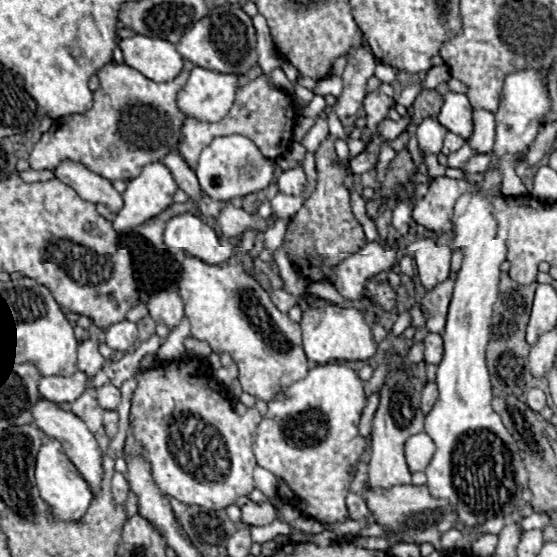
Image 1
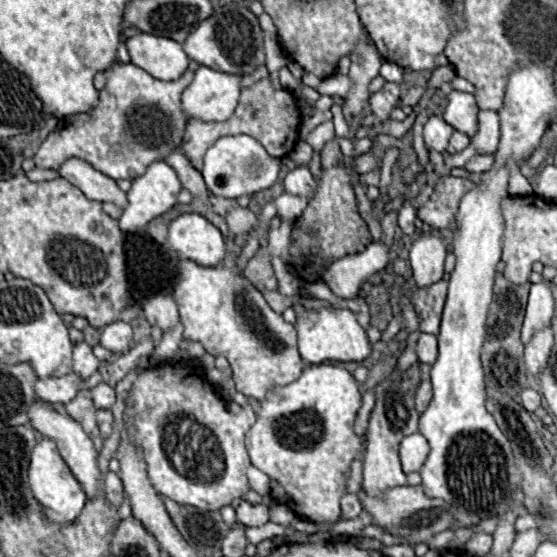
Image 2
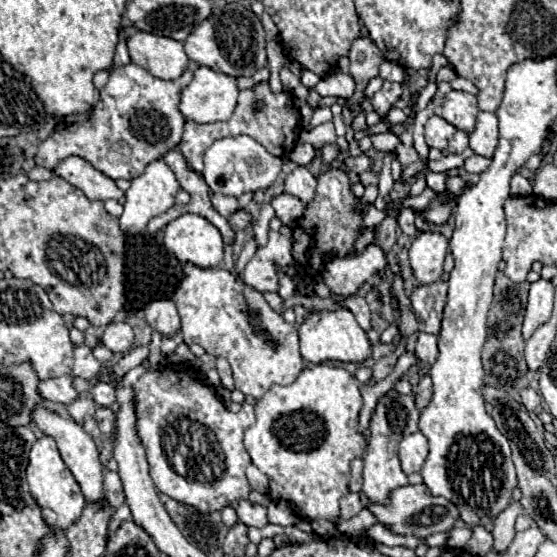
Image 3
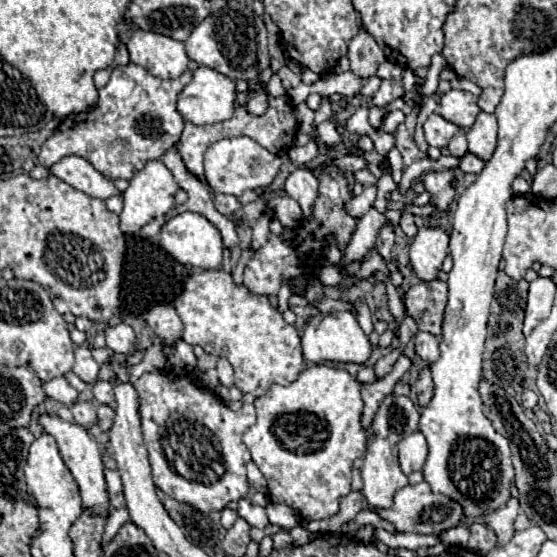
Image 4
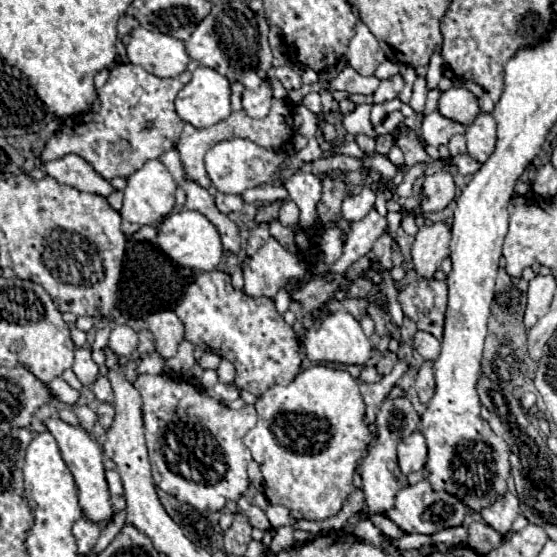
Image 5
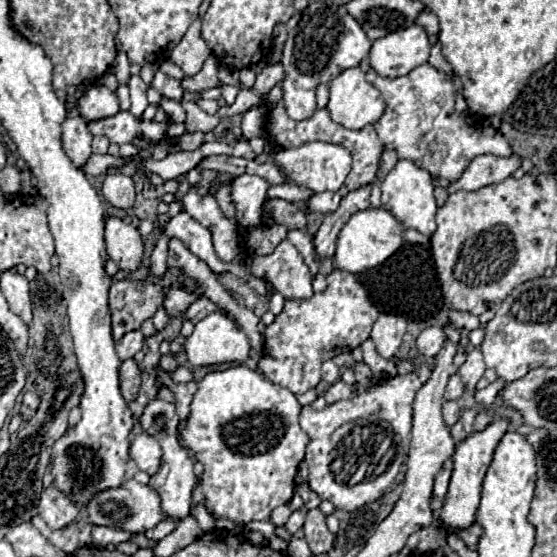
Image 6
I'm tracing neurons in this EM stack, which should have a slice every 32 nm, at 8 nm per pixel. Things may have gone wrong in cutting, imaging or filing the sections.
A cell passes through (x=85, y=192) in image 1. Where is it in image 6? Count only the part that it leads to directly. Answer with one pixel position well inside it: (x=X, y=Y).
(x=482, y=171)

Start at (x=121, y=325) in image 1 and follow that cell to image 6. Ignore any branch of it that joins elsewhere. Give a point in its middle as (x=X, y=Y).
(x=429, y=343)

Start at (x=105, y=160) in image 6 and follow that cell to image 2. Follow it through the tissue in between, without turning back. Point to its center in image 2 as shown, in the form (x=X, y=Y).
(x=481, y=163)

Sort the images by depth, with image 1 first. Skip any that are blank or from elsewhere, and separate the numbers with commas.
1, 2, 3, 4, 5, 6

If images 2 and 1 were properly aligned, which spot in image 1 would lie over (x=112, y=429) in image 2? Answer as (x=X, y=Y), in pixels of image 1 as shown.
(x=118, y=428)

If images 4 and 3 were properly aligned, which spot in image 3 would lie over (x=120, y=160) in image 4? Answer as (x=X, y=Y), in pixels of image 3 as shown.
(x=120, y=160)

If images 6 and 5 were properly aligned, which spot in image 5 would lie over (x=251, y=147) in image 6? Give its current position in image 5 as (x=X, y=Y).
(x=305, y=147)

